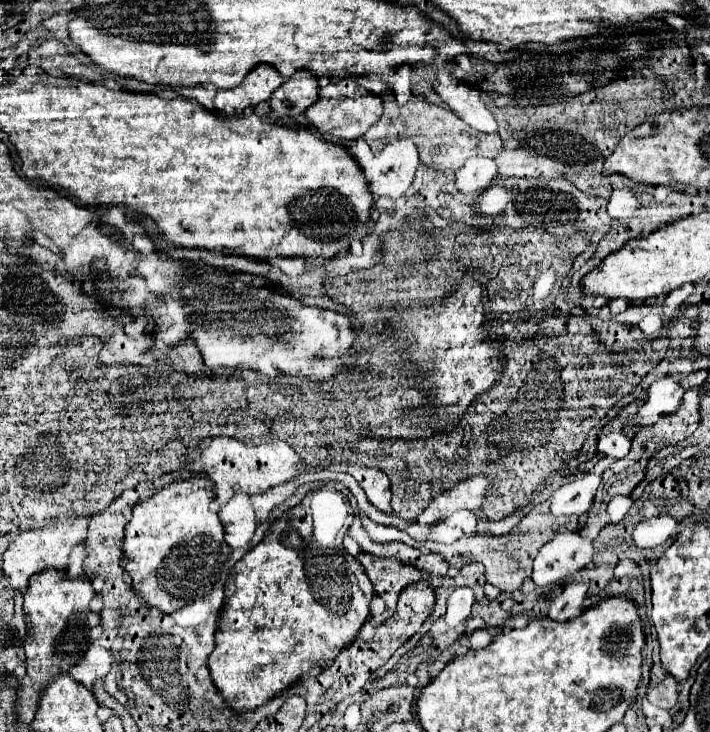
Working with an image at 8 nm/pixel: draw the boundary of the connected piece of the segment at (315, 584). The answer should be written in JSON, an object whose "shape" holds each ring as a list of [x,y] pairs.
{"shape":[[[325,485],[325,487],[317,489],[317,491],[309,491],[305,495],[305,499],[299,505],[295,505],[291,511],[287,511],[281,519],[277,519],[271,525],[271,529],[267,531],[265,539],[259,545],[255,545],[255,549],[249,549],[247,555],[241,561],[237,561],[235,567],[231,569],[231,573],[229,573],[229,577],[225,581],[225,605],[223,605],[221,617],[219,617],[217,633],[215,633],[215,649],[209,655],[209,665],[207,667],[211,671],[211,679],[213,679],[215,687],[217,687],[217,691],[223,695],[227,707],[231,707],[233,711],[251,711],[251,709],[257,709],[259,705],[265,705],[277,693],[281,693],[287,687],[301,681],[311,671],[311,667],[325,665],[327,661],[333,661],[339,655],[341,649],[345,649],[347,645],[353,643],[359,627],[369,617],[369,603],[371,603],[375,591],[373,591],[371,581],[363,573],[363,567],[359,565],[359,561],[355,557],[351,557],[343,549],[343,537],[345,537],[347,529],[351,527],[351,523],[353,523],[353,509],[351,509],[349,499],[347,497],[343,499],[341,491],[333,489],[331,485]]]}

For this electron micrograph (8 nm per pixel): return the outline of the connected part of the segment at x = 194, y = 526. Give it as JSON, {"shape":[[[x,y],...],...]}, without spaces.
{"shape":[[[197,475],[183,481],[173,481],[169,487],[163,487],[159,493],[147,501],[139,501],[133,507],[133,517],[125,525],[123,553],[129,557],[129,563],[123,565],[125,573],[131,575],[133,591],[153,609],[161,613],[173,613],[195,599],[201,599],[213,589],[213,583],[219,579],[223,563],[229,559],[231,549],[223,539],[223,525],[217,513],[211,511],[211,481],[205,475]]]}

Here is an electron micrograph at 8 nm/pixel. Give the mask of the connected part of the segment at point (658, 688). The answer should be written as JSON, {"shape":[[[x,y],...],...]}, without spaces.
{"shape":[[[667,675],[661,683],[657,683],[649,693],[647,693],[647,699],[657,705],[657,707],[663,707],[663,709],[671,709],[675,703],[677,703],[677,697],[679,697],[679,683],[675,681],[675,677]]]}

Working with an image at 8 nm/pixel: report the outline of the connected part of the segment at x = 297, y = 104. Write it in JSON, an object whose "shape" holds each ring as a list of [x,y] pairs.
{"shape":[[[299,70],[271,95],[271,109],[279,117],[305,113],[319,99],[317,78],[307,70]]]}

